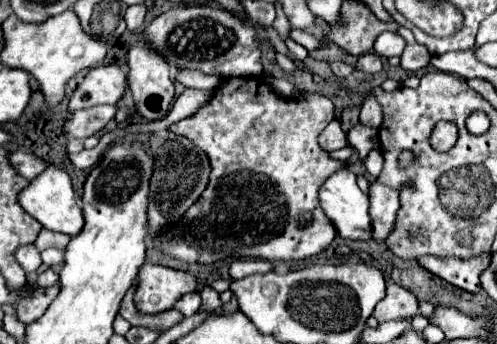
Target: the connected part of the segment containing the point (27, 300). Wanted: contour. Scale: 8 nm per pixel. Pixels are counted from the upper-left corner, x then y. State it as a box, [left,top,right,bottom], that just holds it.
[16,283,60,325]

